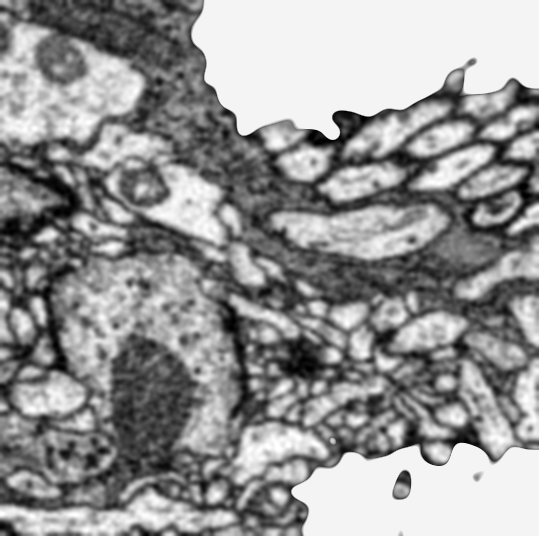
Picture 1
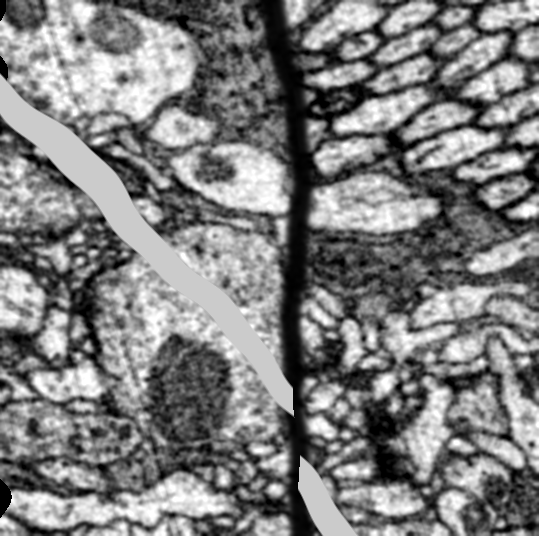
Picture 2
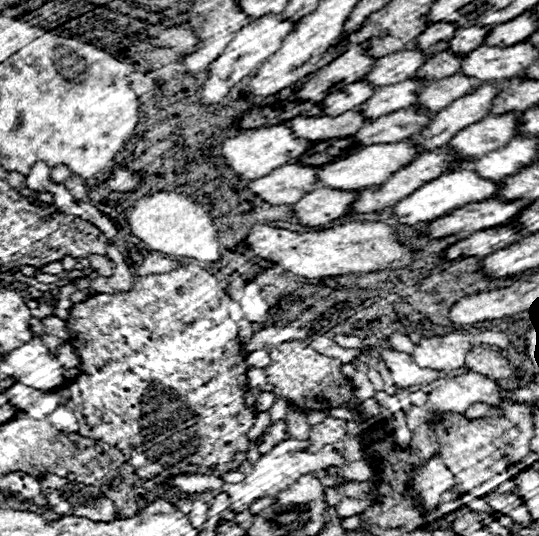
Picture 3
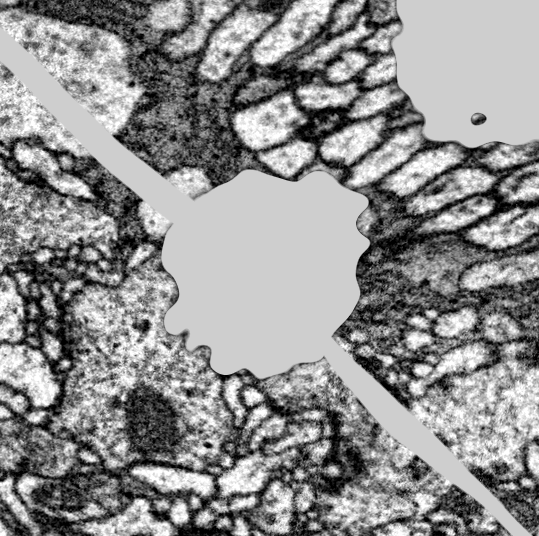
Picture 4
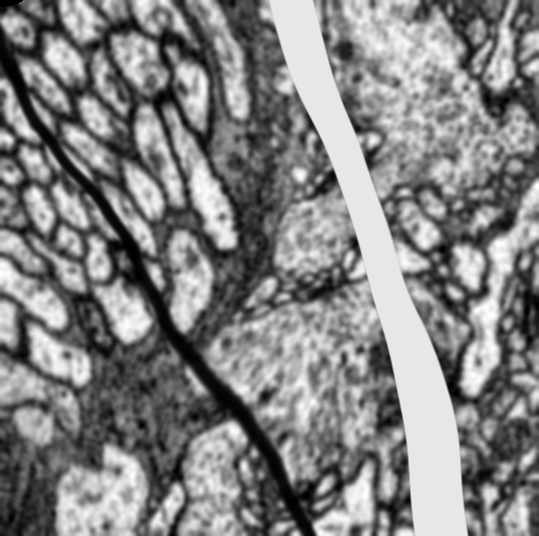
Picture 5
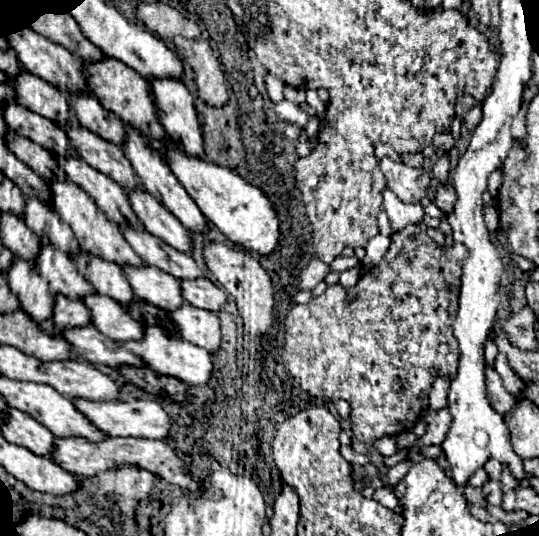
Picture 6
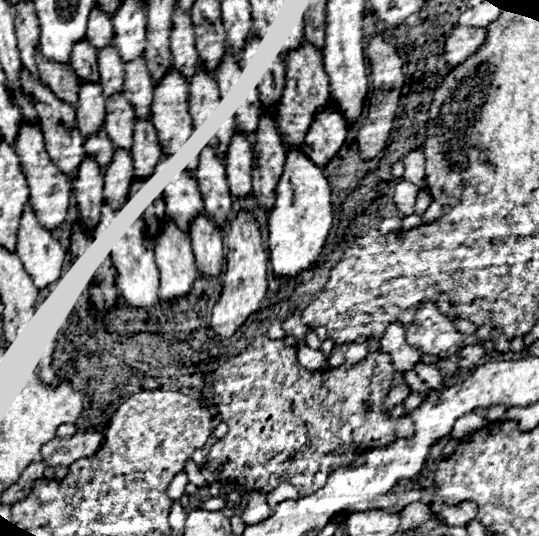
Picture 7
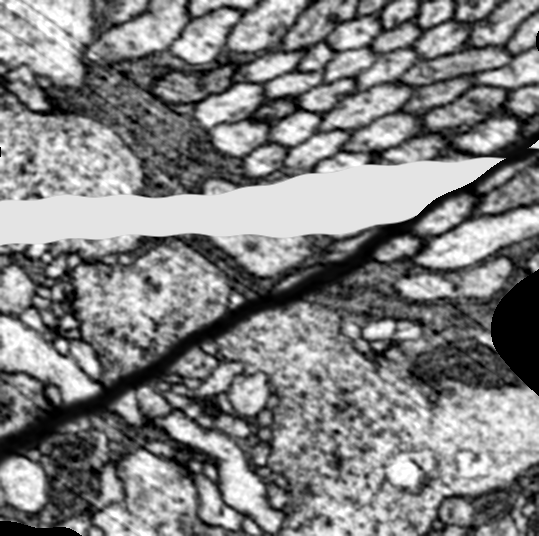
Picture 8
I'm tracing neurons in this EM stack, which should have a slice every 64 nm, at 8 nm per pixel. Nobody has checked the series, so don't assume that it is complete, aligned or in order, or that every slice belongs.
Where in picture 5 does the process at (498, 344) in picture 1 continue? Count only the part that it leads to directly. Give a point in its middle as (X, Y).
(284, 83)

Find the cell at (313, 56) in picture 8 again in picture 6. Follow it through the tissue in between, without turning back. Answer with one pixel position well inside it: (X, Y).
(69, 314)

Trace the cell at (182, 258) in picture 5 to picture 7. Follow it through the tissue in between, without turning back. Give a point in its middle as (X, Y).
(247, 282)

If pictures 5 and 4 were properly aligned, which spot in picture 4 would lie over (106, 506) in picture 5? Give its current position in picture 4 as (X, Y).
(78, 85)

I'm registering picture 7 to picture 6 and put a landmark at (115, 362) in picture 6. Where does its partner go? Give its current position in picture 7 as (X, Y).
(82, 200)

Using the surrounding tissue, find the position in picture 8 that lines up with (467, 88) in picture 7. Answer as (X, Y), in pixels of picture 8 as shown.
(493, 359)

